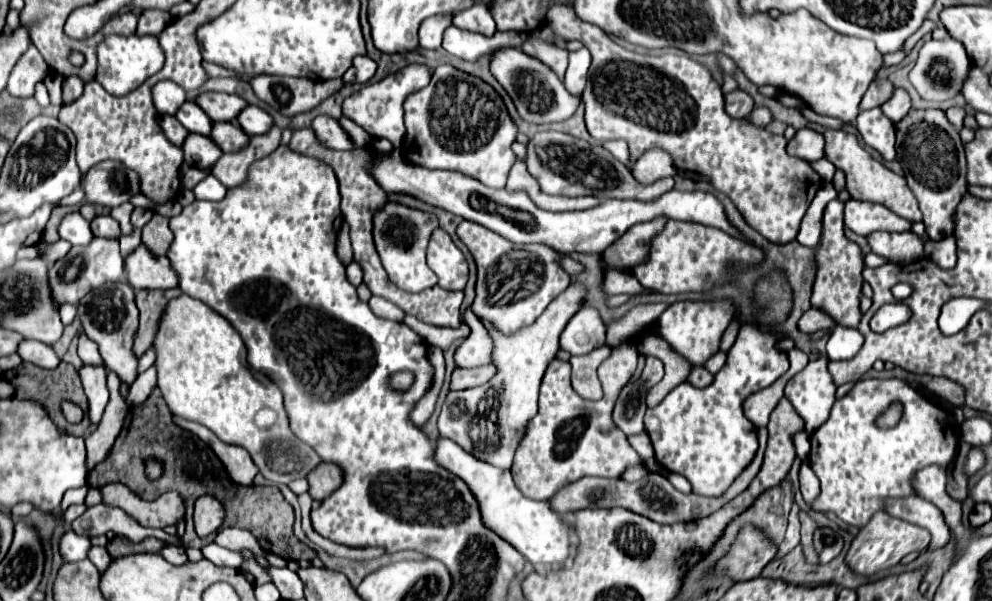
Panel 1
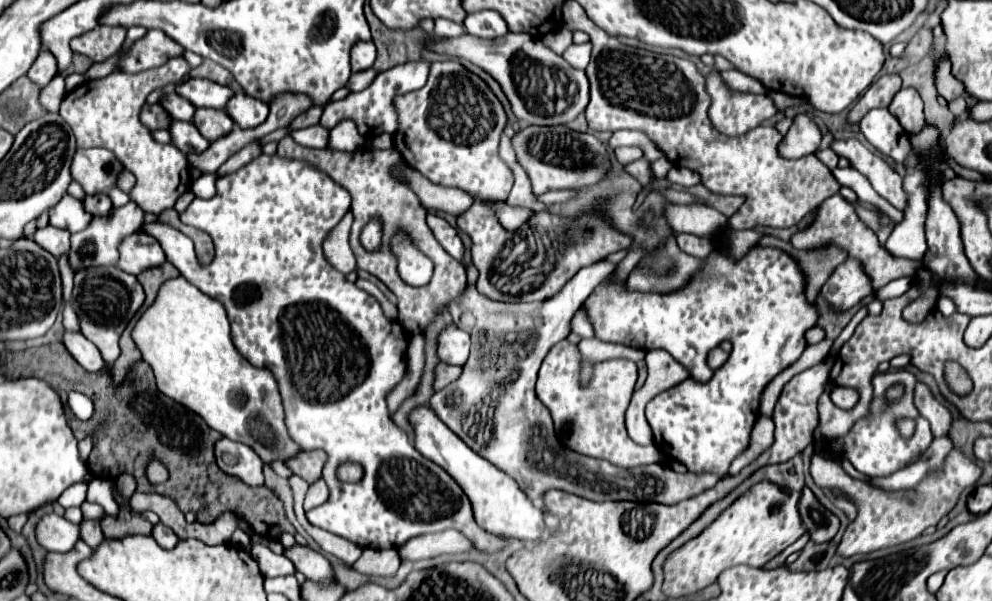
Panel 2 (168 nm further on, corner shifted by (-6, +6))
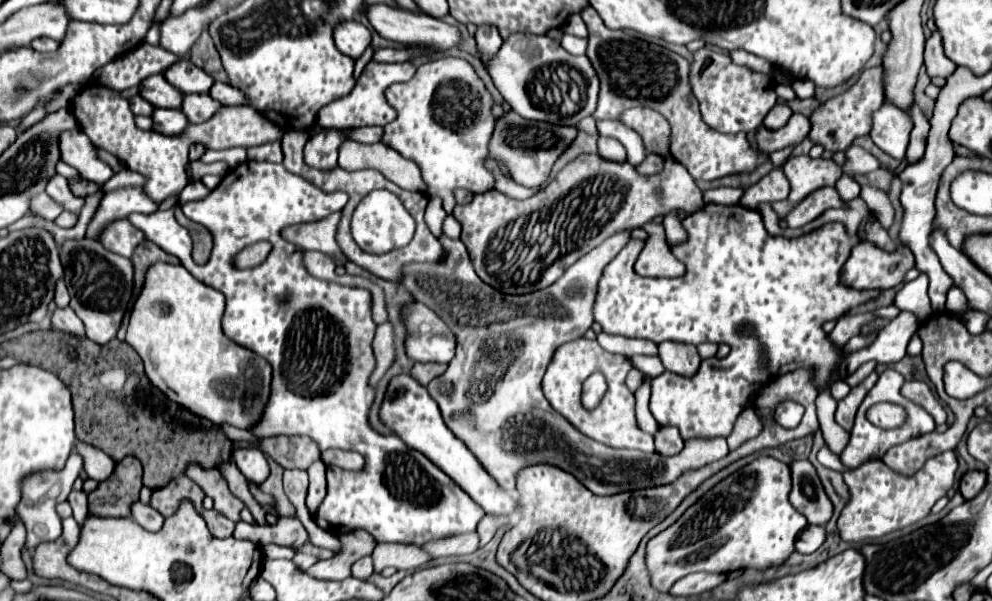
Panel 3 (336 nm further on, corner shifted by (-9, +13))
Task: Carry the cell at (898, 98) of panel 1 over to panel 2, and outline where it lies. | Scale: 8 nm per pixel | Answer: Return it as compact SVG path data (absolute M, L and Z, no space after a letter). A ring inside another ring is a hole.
M900 89L894 95L888 109L890 113L896 115L896 119L908 131L908 135L918 135L918 131L926 127L926 119L922 113L922 99L916 89Z

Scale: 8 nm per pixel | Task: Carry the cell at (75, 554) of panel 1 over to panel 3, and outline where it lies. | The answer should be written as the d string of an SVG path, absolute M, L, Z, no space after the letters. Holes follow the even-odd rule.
M73 452L73 456L69 456L65 468L61 472L53 472L53 476L45 476L45 482L43 480L25 480L25 496L21 498L21 504L17 506L17 516L25 522L25 528L27 528L25 546L29 550L35 550L41 542L51 542L61 536L63 526L61 526L61 516L57 514L57 504L67 500L71 486L73 486L75 478L79 476L81 468L83 468L81 454Z

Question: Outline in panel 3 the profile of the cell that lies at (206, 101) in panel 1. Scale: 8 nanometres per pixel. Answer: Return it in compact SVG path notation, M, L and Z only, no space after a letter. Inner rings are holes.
M179 60L177 64L173 64L165 70L163 76L183 94L209 94L211 86L215 84L215 80L203 68L187 60Z

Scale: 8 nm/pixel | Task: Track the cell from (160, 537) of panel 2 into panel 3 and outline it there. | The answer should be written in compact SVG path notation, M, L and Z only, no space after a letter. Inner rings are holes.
M141 502L133 504L133 516L131 516L139 526L143 526L145 530L151 530L151 532L157 532L159 528L163 528L163 522L165 518L151 506L145 506Z

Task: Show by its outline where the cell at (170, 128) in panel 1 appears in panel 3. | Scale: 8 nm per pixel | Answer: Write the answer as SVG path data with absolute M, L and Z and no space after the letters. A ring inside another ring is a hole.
M133 96L129 102L131 102L131 108L133 108L133 114L135 114L135 116L151 116L153 110L155 110L155 106L149 104L149 102L147 102L145 98L141 98L141 96Z

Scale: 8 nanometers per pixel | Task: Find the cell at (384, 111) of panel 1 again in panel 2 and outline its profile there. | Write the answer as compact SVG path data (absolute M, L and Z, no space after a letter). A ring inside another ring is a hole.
M410 61L410 63L404 63L404 65L396 65L388 71L382 71L374 83L370 87L366 87L364 91L360 93L350 93L346 99L340 99L340 101L330 101L324 111L322 111L322 117L320 117L320 125L326 127L326 129L332 129L336 127L342 119L350 119L356 123L358 131L362 137L366 139L372 139L380 133L394 133L396 127L398 127L398 119L396 119L396 111L394 111L394 97L396 95L404 95L408 91L416 91L420 87L426 85L426 79L428 79L428 63L426 61Z

